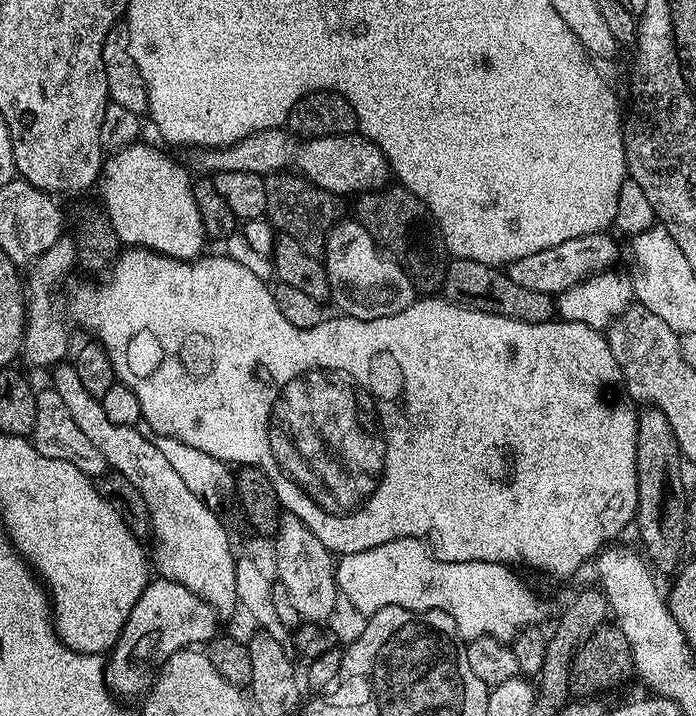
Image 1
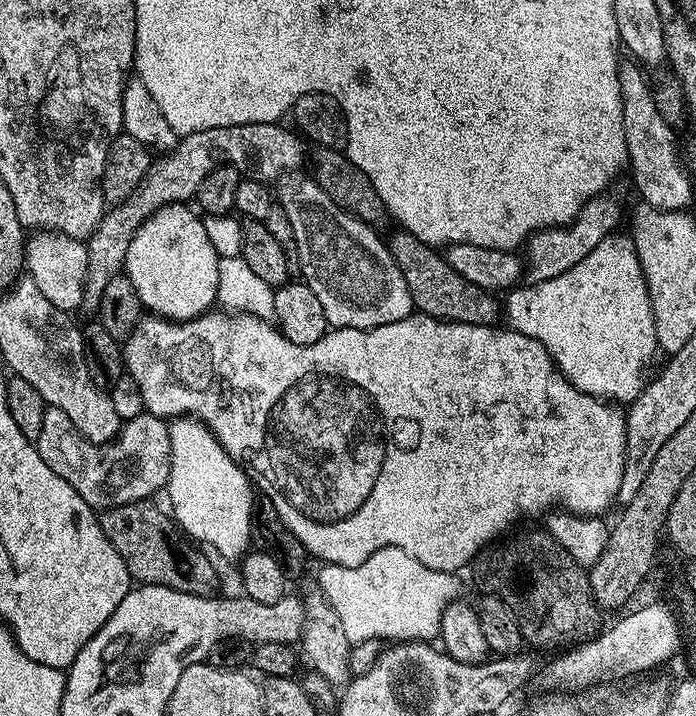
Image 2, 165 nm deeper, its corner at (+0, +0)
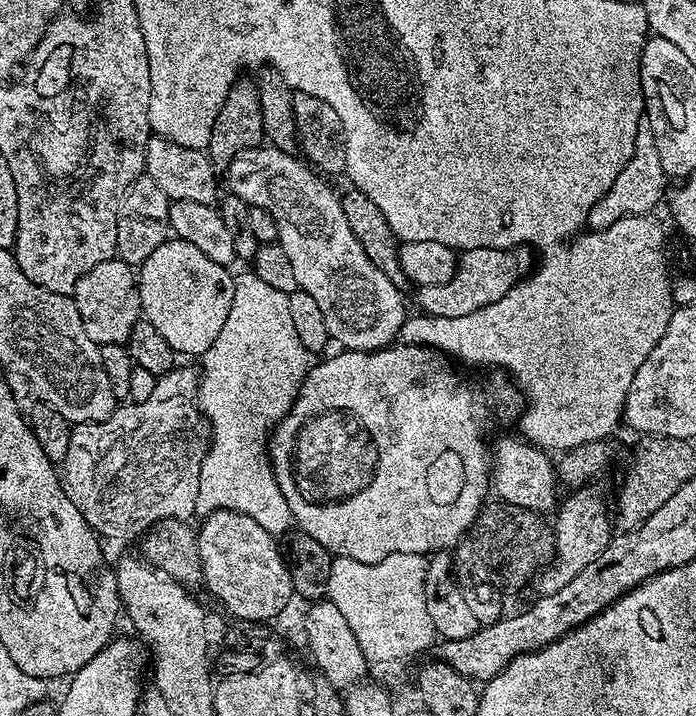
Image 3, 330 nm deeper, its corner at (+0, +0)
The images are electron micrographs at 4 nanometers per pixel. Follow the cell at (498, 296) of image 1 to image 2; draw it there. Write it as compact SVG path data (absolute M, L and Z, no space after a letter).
M396 230L392 237L387 237L386 243L388 253L392 255L398 270L402 272L402 278L406 278L406 286L410 290L410 298L417 313L433 316L439 320L456 320L460 324L495 325L497 323L496 315L500 312L499 306L496 305L497 297L486 288L479 288L470 282L466 282L466 278L462 278L462 274L458 274L458 270L450 267L441 258L441 255L439 258L435 247L426 245L421 240L416 240L412 235L403 230Z

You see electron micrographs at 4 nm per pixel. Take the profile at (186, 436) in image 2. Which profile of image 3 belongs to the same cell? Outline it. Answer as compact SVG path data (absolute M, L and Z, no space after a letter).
M246 270L234 276L230 291L230 310L221 330L202 353L202 359L212 367L212 372L204 376L204 389L200 392L200 408L212 423L212 445L200 460L200 473L194 476L194 508L200 514L225 508L252 518L262 530L273 534L287 533L294 521L272 476L272 465L266 455L266 433L291 409L310 367L310 353L298 342L288 323L288 309L278 290L262 282L252 270Z

